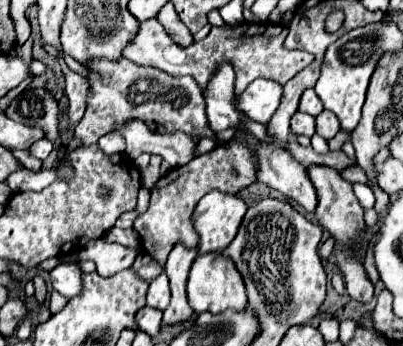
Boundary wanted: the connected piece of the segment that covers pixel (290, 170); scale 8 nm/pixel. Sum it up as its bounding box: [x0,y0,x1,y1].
[255,142,317,212]

